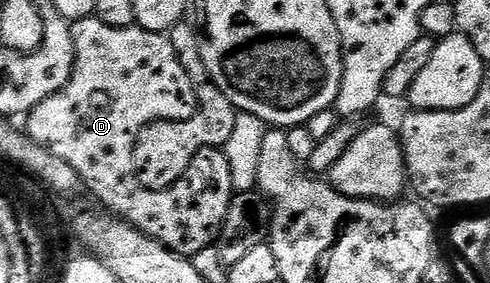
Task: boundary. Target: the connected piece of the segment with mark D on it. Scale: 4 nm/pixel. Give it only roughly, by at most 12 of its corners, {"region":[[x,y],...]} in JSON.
{"region":[[71,23],[67,84],[26,133],[107,213],[176,254],[234,191],[211,146],[169,190],[136,138],[198,105],[167,33]]}

